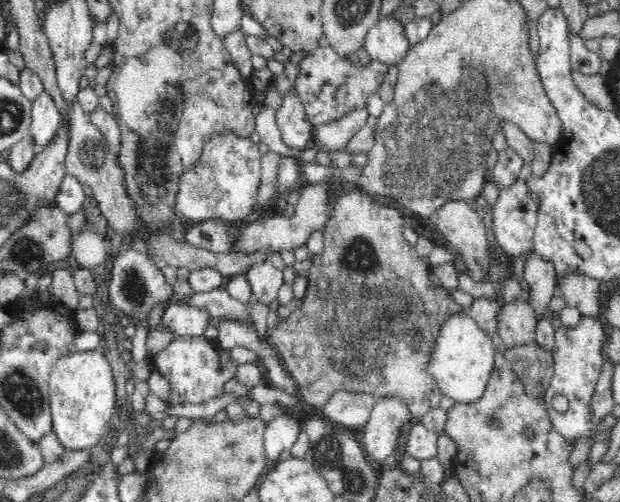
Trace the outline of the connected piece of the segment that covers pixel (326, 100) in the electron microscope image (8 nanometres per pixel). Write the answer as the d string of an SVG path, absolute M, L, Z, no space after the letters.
M319 46L306 54L299 65L300 75L296 79L295 89L304 106L306 117L314 127L340 119L356 107L365 107L368 97L377 93L388 72L388 64L373 60L368 65L352 65L349 59L338 57L330 46Z

